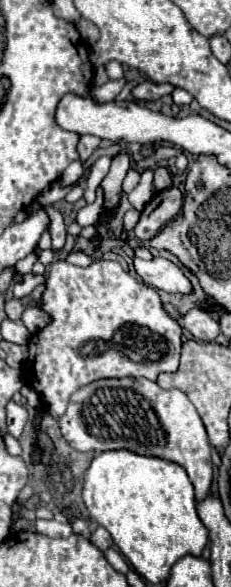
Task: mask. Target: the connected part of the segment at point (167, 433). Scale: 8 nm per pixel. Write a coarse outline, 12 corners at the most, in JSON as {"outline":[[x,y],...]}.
{"outline":[[93,381],[59,425],[77,451],[127,449],[209,493],[207,431],[179,389]]}

